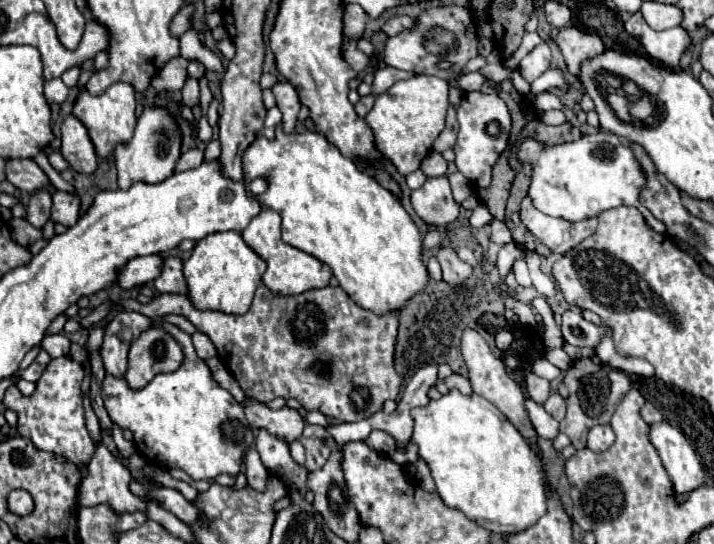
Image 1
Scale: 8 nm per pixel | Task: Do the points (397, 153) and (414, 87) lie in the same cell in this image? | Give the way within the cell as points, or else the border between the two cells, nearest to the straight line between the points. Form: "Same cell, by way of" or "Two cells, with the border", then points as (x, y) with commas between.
Same cell, by way of (418, 130), (426, 116)

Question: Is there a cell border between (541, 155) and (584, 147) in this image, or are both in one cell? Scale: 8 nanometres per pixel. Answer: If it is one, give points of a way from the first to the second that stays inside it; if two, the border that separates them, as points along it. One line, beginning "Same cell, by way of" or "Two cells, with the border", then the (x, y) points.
Same cell, by way of (562, 153)

